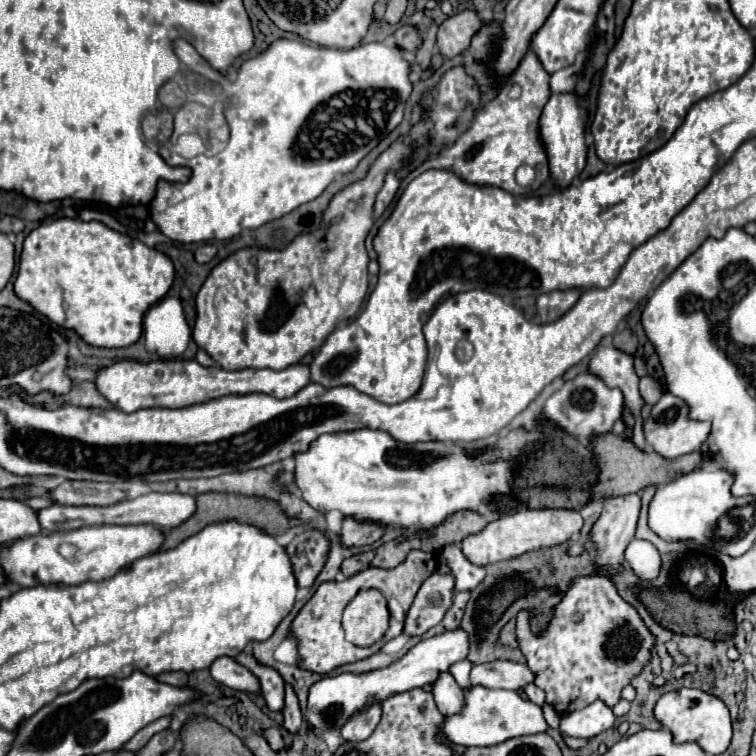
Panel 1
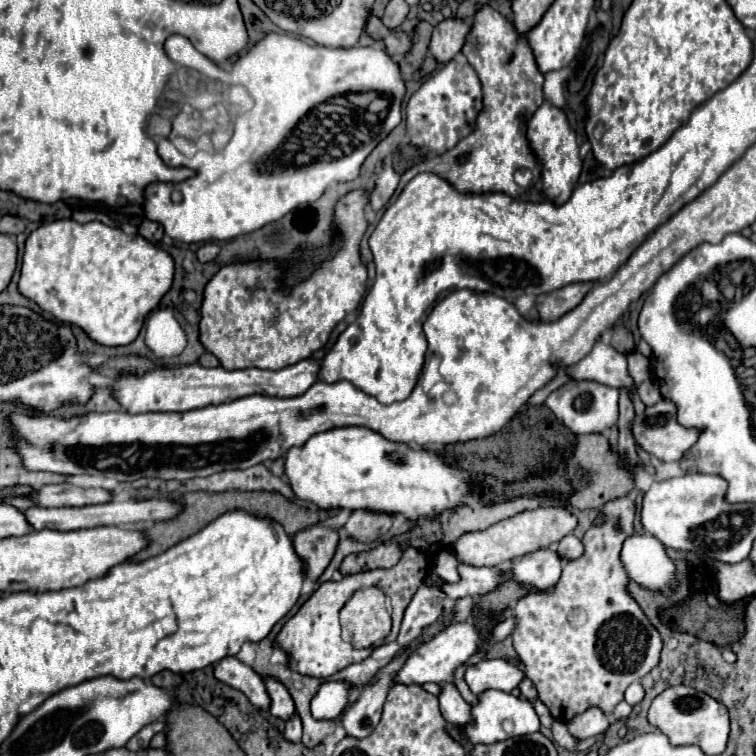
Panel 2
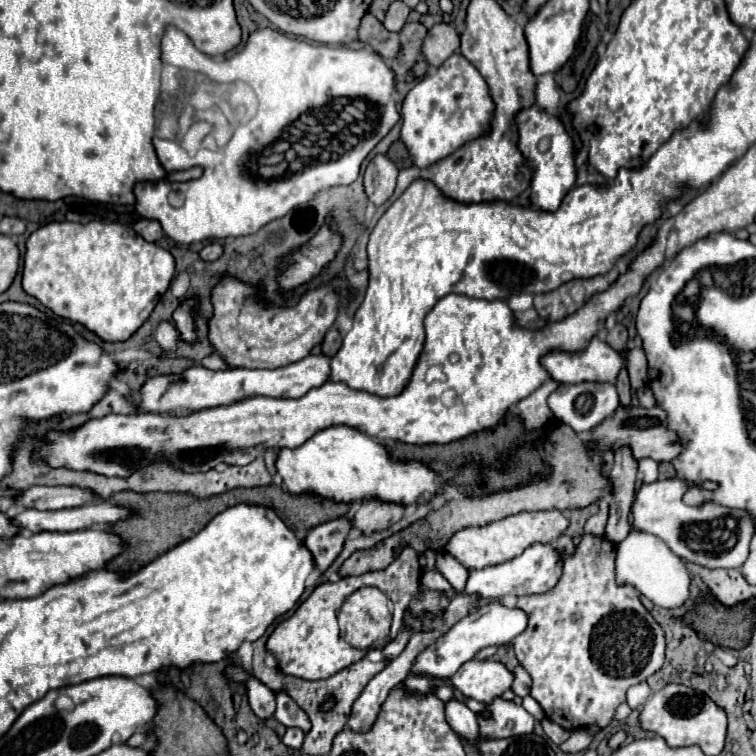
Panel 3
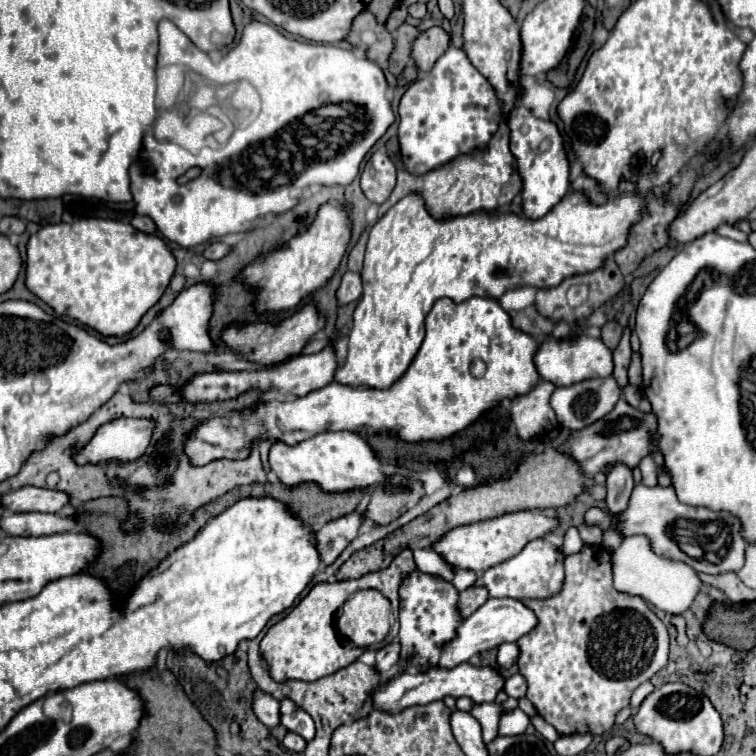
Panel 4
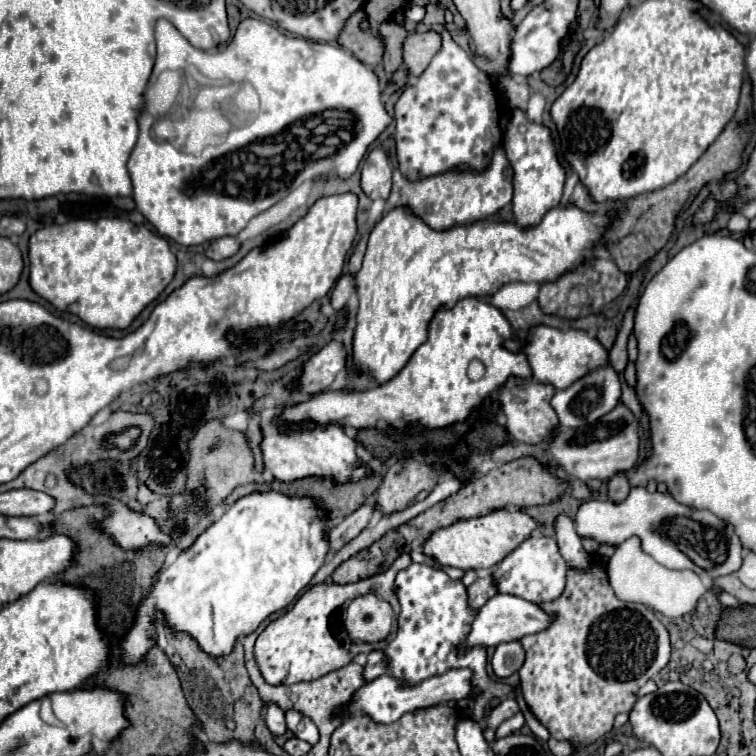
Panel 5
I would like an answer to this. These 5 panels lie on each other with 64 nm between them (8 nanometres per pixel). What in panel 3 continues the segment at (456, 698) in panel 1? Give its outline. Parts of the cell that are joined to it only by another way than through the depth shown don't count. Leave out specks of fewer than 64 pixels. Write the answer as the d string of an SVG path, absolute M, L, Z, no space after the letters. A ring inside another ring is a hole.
M452 698L444 704L444 712L446 712L446 720L452 726L452 730L472 742L478 742L478 722L476 722L476 714L462 704L460 700Z

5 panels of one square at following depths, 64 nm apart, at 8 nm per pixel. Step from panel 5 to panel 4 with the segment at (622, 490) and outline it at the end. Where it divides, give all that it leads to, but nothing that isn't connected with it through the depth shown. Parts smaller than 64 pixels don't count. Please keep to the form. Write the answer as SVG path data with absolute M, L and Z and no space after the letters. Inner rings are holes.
M616 464L616 468L612 468L612 472L608 474L606 484L608 484L608 498L606 498L608 512L624 512L624 508L628 508L628 500L634 488L632 468L624 468L624 464Z

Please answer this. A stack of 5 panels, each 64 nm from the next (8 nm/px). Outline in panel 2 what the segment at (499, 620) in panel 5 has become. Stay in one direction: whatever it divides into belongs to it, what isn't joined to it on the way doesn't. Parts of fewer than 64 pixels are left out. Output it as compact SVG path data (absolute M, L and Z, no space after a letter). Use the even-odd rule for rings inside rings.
M504 618L502 622L498 622L490 634L490 638L494 640L504 640L506 636L510 636L514 632L514 626L516 626L516 620L514 618ZM458 622L448 626L446 630L438 632L432 640L420 644L416 648L416 652L412 652L408 656L408 660L400 666L400 672L396 672L394 682L392 684L426 684L426 682L446 682L446 680L454 680L454 670L464 664L480 646L480 632L474 624L470 622Z

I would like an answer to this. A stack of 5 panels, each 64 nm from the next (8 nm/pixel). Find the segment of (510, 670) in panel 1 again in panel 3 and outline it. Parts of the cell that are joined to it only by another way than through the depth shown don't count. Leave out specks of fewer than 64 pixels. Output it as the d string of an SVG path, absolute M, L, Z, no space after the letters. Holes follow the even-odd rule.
M468 660L456 676L446 680L446 684L456 686L464 696L476 698L478 702L490 702L494 696L504 694L514 682L514 672L510 672L502 662L492 660Z

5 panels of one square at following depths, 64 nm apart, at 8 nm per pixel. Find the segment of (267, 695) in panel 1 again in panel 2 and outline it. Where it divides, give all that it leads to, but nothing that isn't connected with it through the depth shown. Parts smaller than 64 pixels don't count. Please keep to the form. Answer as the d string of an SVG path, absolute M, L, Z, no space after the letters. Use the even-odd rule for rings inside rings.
M264 676L264 684L266 684L268 696L272 700L270 714L278 716L282 720L288 720L294 714L294 700L292 700L292 696L284 688L284 684L280 684L280 680L272 680L272 676Z

